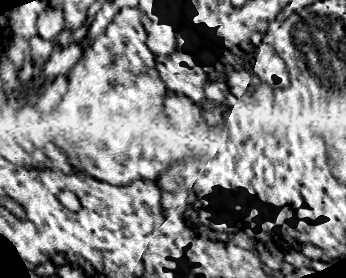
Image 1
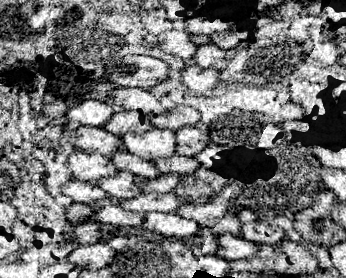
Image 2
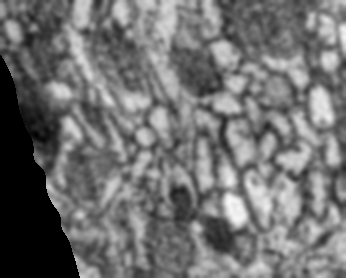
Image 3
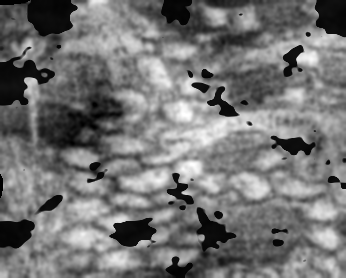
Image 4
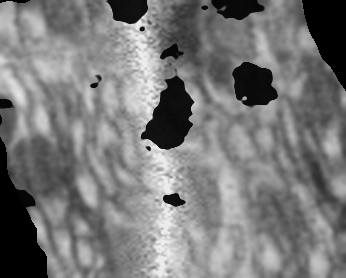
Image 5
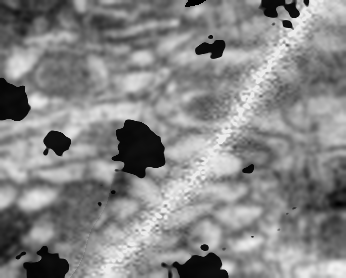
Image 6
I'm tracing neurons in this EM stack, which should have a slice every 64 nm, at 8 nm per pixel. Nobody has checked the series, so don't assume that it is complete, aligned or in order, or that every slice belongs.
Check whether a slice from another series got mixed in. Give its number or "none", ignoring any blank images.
1

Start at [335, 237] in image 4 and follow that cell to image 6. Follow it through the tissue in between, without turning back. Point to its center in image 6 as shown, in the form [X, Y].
[41, 233]

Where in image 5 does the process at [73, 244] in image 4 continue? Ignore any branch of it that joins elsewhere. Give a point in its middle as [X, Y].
[89, 96]

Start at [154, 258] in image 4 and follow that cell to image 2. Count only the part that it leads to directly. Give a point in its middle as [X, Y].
[166, 224]

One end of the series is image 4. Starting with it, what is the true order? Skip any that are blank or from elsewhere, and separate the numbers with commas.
4, 2, 5, 3, 6

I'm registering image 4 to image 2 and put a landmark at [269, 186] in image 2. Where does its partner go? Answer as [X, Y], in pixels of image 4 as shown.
[260, 240]

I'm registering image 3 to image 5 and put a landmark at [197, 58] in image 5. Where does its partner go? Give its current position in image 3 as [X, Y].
[202, 226]

